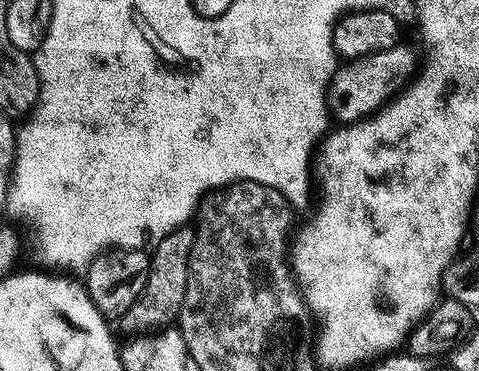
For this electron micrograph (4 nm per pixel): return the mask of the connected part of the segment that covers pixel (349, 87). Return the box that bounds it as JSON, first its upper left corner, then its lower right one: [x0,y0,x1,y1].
[326,44,416,124]

